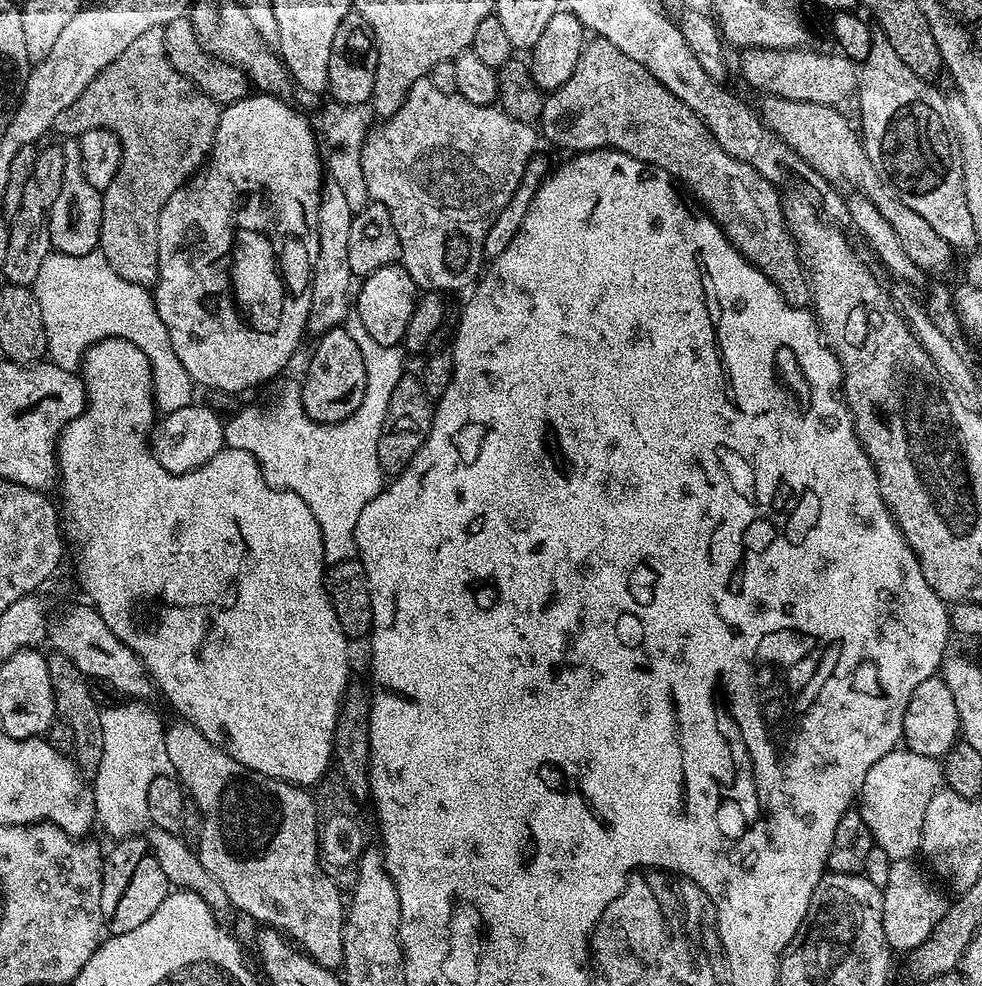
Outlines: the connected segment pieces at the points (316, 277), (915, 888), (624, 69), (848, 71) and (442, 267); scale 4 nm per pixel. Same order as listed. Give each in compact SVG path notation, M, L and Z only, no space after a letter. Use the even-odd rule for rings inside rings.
M331 182L325 183L318 197L314 217L318 254L312 261L312 289L310 290L307 327L307 331L311 335L313 332L313 337L316 338L323 336L331 328L341 327L348 318L350 297L354 292L354 277L350 270L350 258L348 257L350 222L353 215L354 210L350 202L346 202L341 188Z
M893 860L889 866L890 874L882 889L882 926L886 934L886 942L893 953L911 954L916 948L930 941L935 927L942 919L946 909L946 899L920 873L920 868L912 860Z
M592 38L585 43L578 66L574 66L574 74L570 74L563 86L545 95L538 128L543 139L545 136L550 143L569 148L569 153L595 152L598 148L607 148L630 158L638 158L642 163L668 173L673 181L681 185L684 183L692 191L693 198L704 207L701 209L724 231L724 236L758 271L766 274L774 286L778 286L782 298L786 298L790 306L809 307L812 299L809 277L801 263L796 240L788 232L782 196L779 196L781 193L777 185L762 178L762 174L758 174L758 170L749 164L726 154L706 125L692 113L690 106L674 98L674 94L670 94L670 90L666 90L666 86L662 86L662 82L650 74L650 70L638 66L634 58L626 58L626 54L619 52L610 42Z
M745 48L739 53L744 80L760 94L782 96L787 100L805 100L811 104L840 106L858 92L857 61L839 54L822 56L805 50L783 48Z
M428 78L414 82L399 110L381 124L384 124L381 128L373 132L371 129L364 137L360 151L362 178L366 178L369 201L386 206L390 218L394 218L400 243L399 263L404 265L417 289L425 288L428 292L467 289L481 275L486 260L483 242L487 231L514 197L523 171L537 155L537 129L510 118L499 107L475 104L458 94L438 90Z

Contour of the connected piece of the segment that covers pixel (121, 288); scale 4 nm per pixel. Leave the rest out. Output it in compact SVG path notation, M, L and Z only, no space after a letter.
M52 250L42 259L37 280L31 285L32 292L38 298L38 306L42 309L42 326L46 326L46 342L48 343L47 359L53 364L62 366L62 370L76 372L81 367L84 355L98 342L113 336L122 338L126 342L134 342L152 367L152 395L156 397L157 413L167 414L174 410L182 410L182 406L193 403L192 388L194 381L192 375L178 362L178 354L174 354L174 346L170 346L170 334L158 318L158 310L153 293L145 285L126 282L114 266L99 250L90 254L62 254Z

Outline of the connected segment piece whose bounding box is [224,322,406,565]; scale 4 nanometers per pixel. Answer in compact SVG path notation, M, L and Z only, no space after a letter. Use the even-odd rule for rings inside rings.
M362 322L357 347L366 371L366 394L362 394L362 406L340 424L319 424L308 417L300 401L300 384L294 382L281 390L280 397L265 412L244 408L237 416L227 417L224 425L227 447L246 450L260 464L270 487L298 494L310 506L310 514L322 530L324 558L329 565L357 555L354 526L358 526L358 514L366 510L382 487L378 462L382 422L395 387L406 375L403 351L397 345L388 347L375 341Z

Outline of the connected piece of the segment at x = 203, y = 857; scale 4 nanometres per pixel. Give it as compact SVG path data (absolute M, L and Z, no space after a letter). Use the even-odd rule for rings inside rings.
M176 722L180 724L167 725L164 741L166 742L166 754L168 755L167 763L172 764L171 771L177 780L184 785L184 791L190 797L191 803L198 806L198 810L204 815L204 838L198 845L198 855L202 866L210 872L210 874L218 882L219 886L226 892L226 898L232 904L233 909L237 913L245 912L252 920L257 920L260 926L267 926L269 929L276 929L283 933L292 944L296 946L306 956L309 956L318 966L336 970L343 965L344 947L342 946L342 934L344 933L344 914L346 911L346 900L341 889L322 870L320 865L320 855L318 854L318 834L316 833L316 801L313 793L307 787L299 784L287 784L284 780L278 778L270 778L266 774L258 774L254 770L250 770L246 766L242 766L242 762L238 762L230 754L226 754L226 750L222 750L214 742L210 742L210 738L206 738L206 734L202 734L192 724L187 722Z

